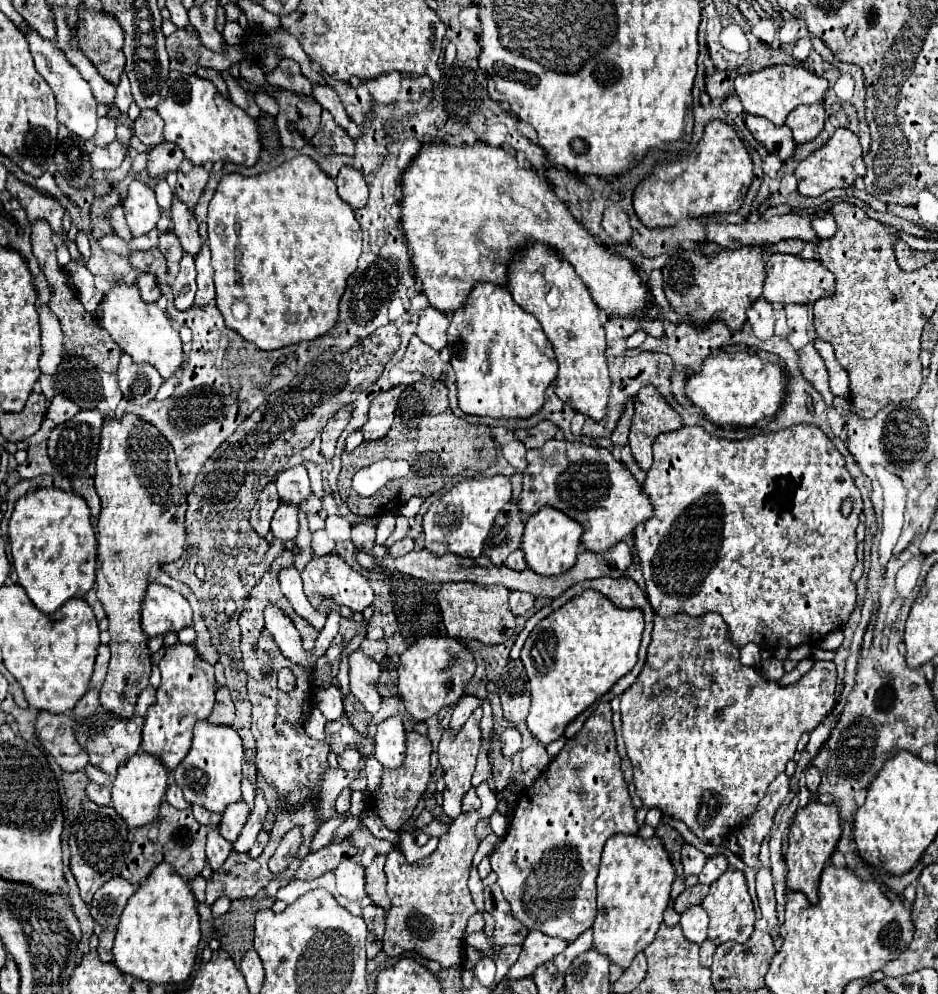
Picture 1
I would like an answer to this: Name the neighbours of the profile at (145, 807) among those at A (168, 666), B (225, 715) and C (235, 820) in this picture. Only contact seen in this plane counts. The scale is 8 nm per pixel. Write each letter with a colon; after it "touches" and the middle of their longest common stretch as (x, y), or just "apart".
A: touches (159, 760)
B: apart
C: apart

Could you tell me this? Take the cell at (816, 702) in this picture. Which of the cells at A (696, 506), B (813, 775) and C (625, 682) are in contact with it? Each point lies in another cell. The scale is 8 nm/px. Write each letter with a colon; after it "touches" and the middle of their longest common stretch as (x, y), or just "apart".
A: touches (704, 615)
B: apart
C: touches (632, 683)

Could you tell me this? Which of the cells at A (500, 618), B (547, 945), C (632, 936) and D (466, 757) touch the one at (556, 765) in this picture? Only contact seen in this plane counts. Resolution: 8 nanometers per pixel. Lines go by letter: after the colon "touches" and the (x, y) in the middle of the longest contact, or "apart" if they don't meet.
A: apart
B: touches (549, 935)
C: touches (598, 871)
D: apart

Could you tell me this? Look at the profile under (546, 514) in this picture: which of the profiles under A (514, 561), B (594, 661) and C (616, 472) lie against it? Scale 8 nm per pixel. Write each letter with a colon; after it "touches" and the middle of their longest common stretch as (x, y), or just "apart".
A: touches (523, 556)
B: apart
C: touches (563, 513)

